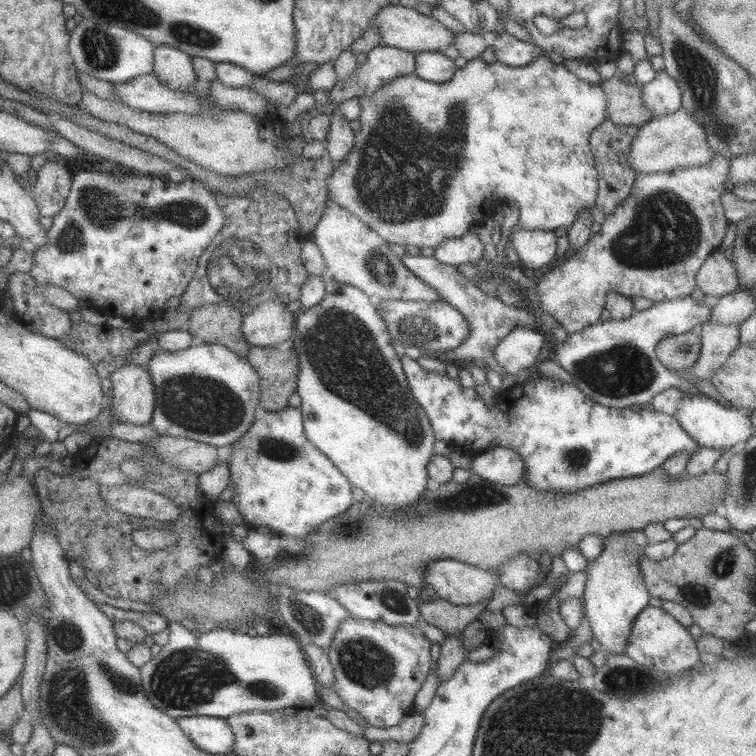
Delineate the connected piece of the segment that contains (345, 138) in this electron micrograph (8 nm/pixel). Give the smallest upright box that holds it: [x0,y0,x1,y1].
[325,113,356,165]

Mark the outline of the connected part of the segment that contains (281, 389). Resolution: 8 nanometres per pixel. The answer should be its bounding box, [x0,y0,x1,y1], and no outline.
[246,346,300,411]

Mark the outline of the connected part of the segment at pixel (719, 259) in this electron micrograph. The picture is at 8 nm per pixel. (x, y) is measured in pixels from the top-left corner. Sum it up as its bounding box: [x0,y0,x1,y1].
[695,250,741,298]

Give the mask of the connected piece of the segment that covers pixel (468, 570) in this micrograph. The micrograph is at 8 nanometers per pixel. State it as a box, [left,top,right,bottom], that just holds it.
[423,558,501,606]

